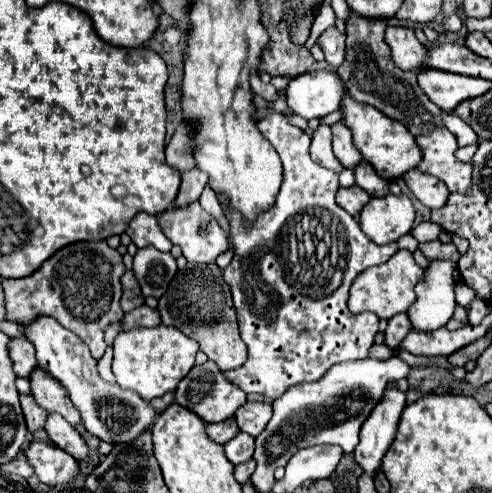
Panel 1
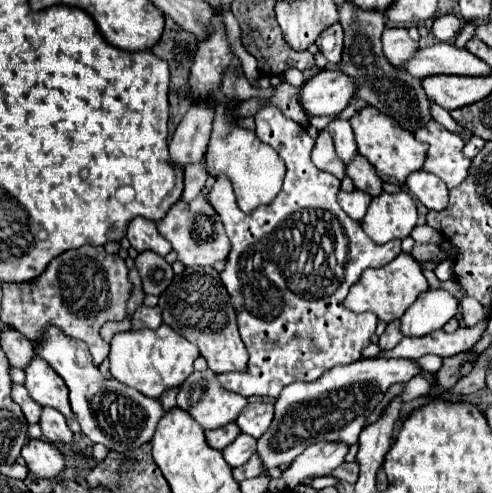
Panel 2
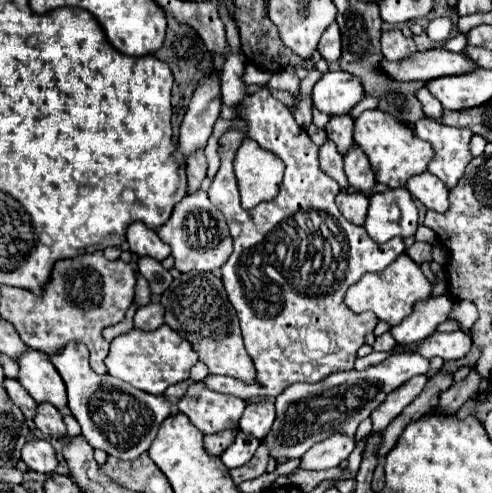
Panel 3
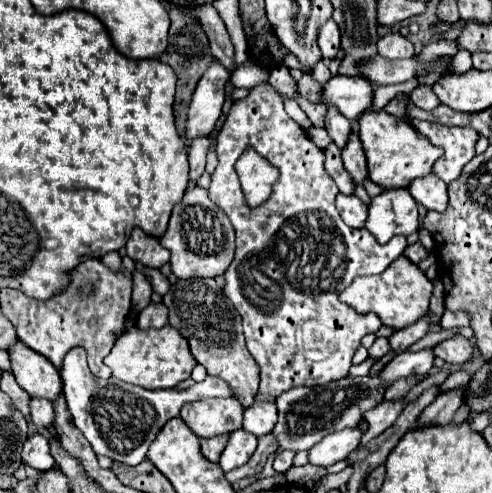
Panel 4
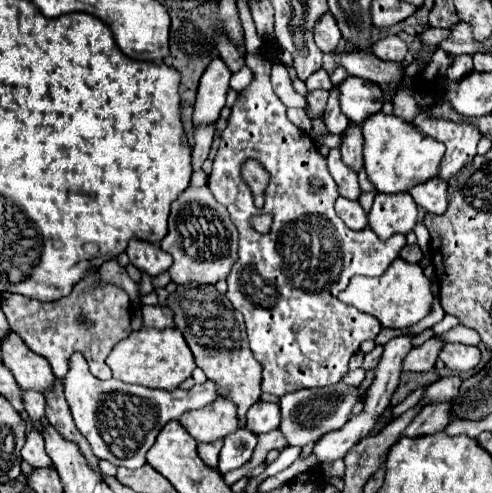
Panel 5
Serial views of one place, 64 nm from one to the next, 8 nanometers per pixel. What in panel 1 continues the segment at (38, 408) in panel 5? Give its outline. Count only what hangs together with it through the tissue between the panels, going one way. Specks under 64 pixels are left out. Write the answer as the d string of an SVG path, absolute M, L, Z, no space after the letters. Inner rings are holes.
M48 414L44 430L48 432L50 440L58 448L66 450L76 460L86 460L88 458L88 446L86 446L86 442L82 440L82 436L60 414Z

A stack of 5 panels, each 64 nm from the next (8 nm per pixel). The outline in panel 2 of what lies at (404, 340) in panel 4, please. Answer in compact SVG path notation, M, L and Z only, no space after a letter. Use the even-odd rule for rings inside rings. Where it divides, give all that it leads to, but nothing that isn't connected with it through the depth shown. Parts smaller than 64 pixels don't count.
M428 290L400 318L402 336L420 338L434 330L440 330L458 312L458 300L446 290Z

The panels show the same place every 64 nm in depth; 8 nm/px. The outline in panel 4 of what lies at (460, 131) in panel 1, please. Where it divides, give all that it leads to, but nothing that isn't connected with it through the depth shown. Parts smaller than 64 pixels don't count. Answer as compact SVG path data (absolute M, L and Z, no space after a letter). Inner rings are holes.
M418 86L412 94L410 94L410 100L422 108L422 110L434 110L438 106L438 96L432 92L430 86Z

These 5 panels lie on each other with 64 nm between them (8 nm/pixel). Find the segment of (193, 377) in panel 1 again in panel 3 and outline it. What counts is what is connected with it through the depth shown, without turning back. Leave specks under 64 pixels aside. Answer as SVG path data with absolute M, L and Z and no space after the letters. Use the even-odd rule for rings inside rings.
M202 382L192 384L178 402L178 410L186 414L202 434L216 434L228 428L238 428L244 408L244 400L212 392L204 388Z

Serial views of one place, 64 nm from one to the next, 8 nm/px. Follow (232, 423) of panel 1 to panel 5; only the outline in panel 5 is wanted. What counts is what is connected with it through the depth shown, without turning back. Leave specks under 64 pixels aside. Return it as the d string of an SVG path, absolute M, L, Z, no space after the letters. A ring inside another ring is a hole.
M222 440L212 442L212 444L198 444L198 456L208 464L210 468L218 468L218 454L222 448Z

